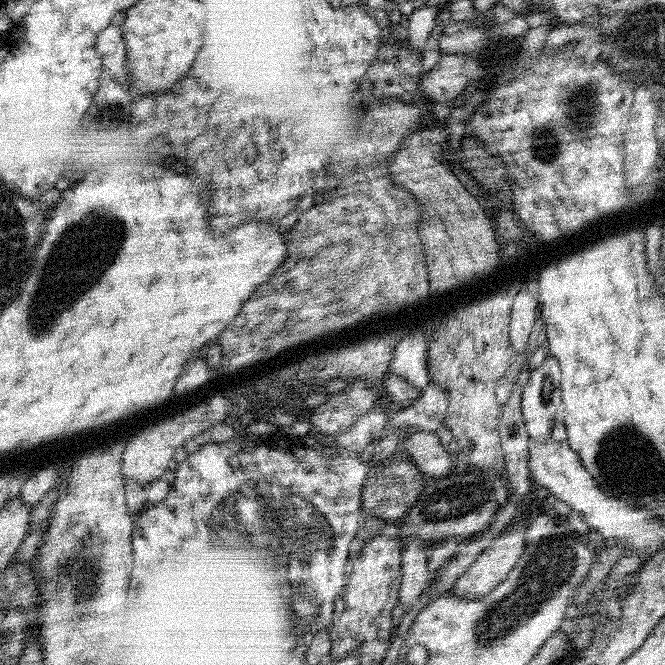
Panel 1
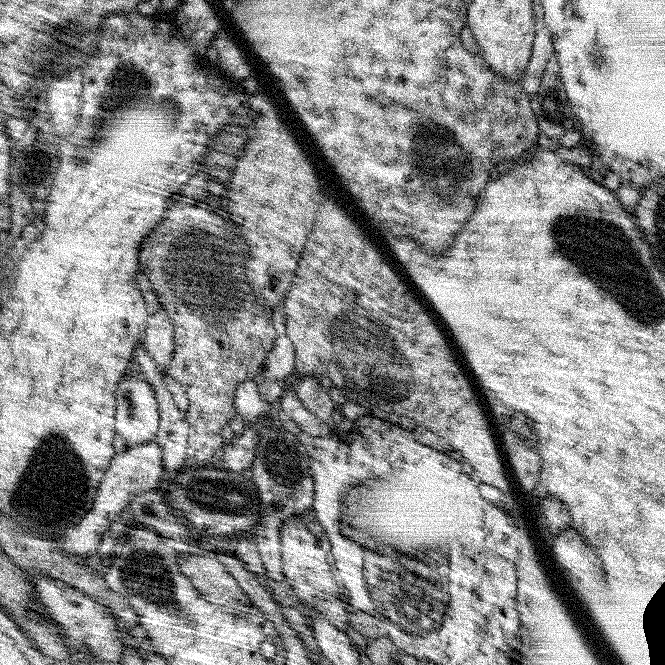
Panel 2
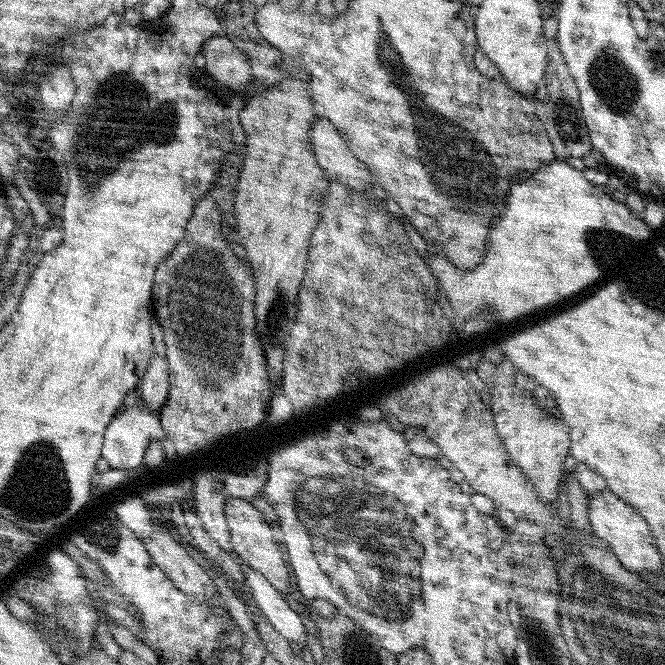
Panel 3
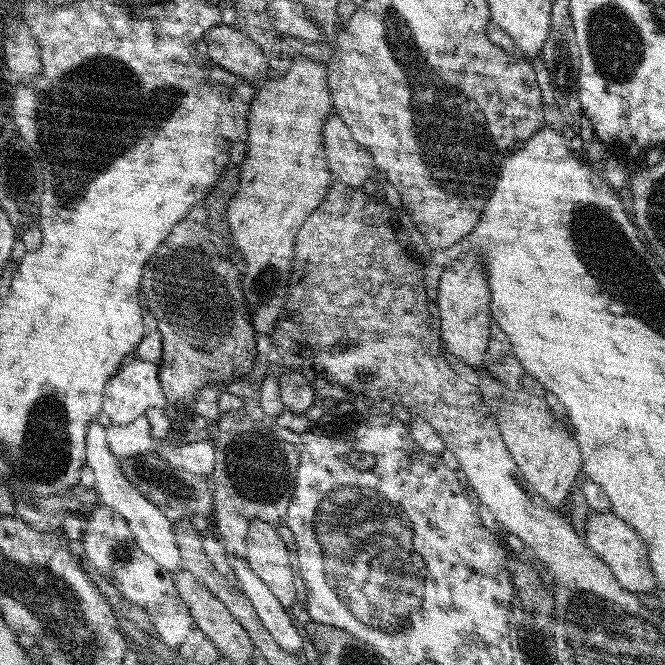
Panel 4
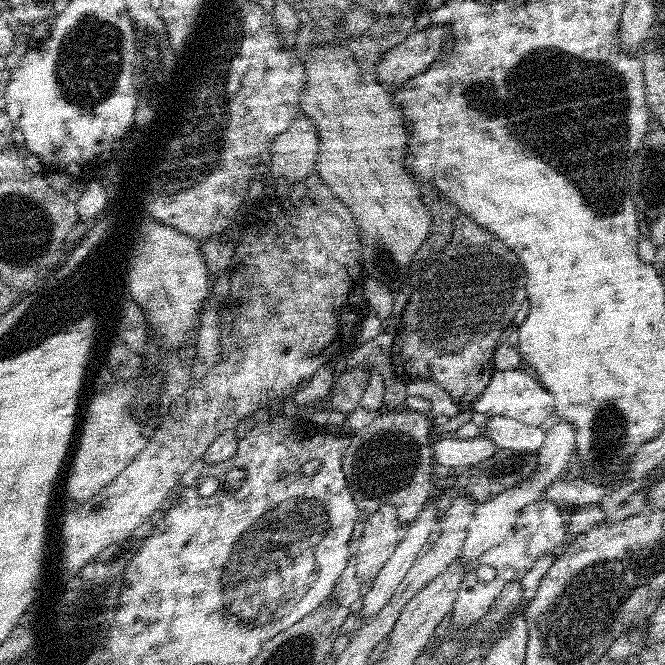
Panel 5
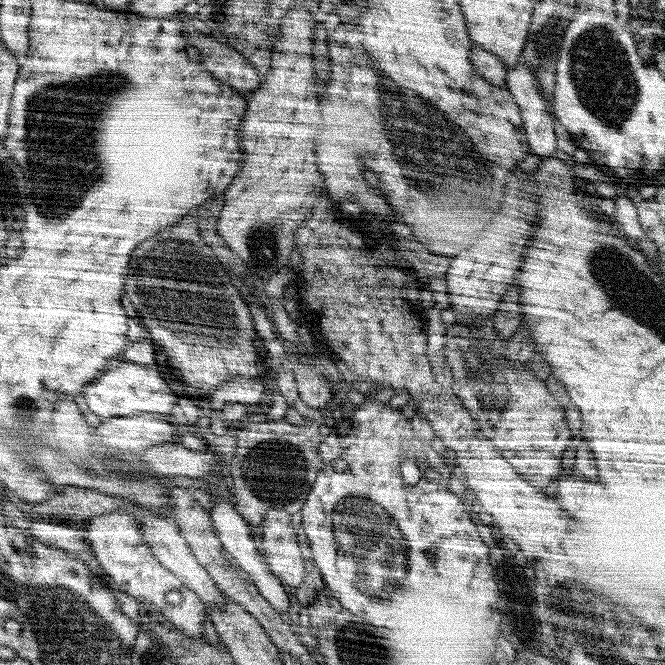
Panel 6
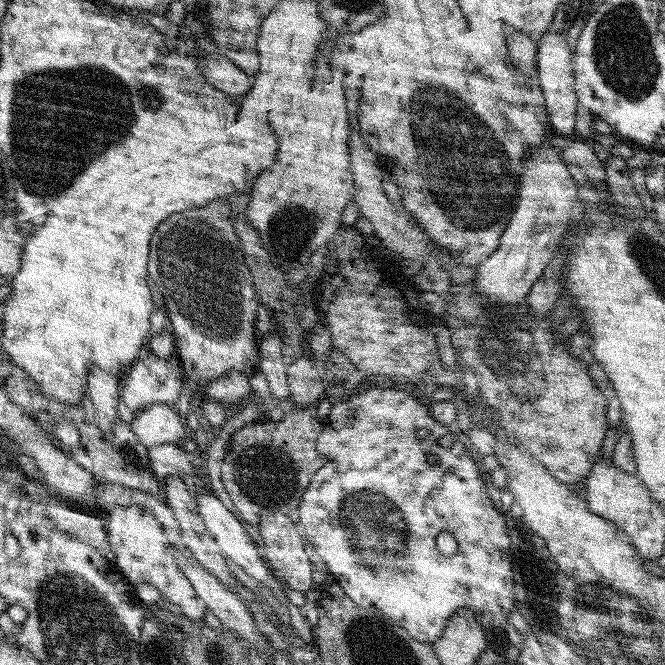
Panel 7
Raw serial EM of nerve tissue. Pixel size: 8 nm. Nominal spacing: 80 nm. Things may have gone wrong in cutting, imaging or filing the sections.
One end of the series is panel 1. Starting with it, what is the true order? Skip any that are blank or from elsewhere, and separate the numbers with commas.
1, 2, 3, 4, 5, 6, 7

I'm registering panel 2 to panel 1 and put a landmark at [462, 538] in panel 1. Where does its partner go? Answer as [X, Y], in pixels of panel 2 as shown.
[227, 535]

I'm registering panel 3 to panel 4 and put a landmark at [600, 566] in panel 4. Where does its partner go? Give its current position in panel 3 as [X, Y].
[595, 539]

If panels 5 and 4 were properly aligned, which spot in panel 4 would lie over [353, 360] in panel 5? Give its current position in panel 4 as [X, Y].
[294, 357]

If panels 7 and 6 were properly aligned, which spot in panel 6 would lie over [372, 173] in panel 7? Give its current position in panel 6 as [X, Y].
[349, 164]

